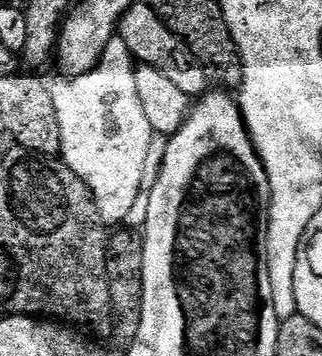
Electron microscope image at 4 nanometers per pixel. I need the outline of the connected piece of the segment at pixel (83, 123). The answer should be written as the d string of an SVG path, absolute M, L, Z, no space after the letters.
M116 34L92 70L73 78L53 81L50 89L56 106L56 118L60 122L60 159L85 182L94 195L103 224L113 226L124 220L130 230L145 227L148 198L155 185L155 175L163 164L169 140L168 136L155 133L144 115L140 93L136 90L135 67L136 61L130 55L128 46L124 46L121 36Z

